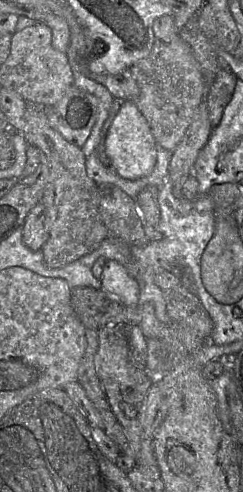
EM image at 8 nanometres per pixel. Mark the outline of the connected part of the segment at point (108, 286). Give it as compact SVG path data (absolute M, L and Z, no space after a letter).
M116 260L107 261L101 276L102 291L128 307L139 305L140 287L136 278Z

